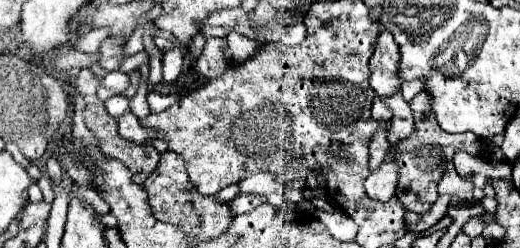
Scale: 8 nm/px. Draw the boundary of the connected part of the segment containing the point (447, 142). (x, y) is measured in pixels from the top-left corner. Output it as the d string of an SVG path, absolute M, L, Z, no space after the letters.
M419 92L411 100L409 106L411 106L413 116L415 116L417 132L411 138L403 140L399 146L393 148L397 152L395 154L395 164L399 166L399 192L397 192L397 196L399 196L399 202L409 212L423 214L423 212L427 212L433 206L435 198L431 198L431 192L435 192L437 182L445 174L447 162L451 162L453 154L457 150L467 150L473 156L481 156L481 152L477 150L477 144L473 142L475 140L473 134L449 134L449 132L439 128L435 112L429 106L429 96L425 92Z

